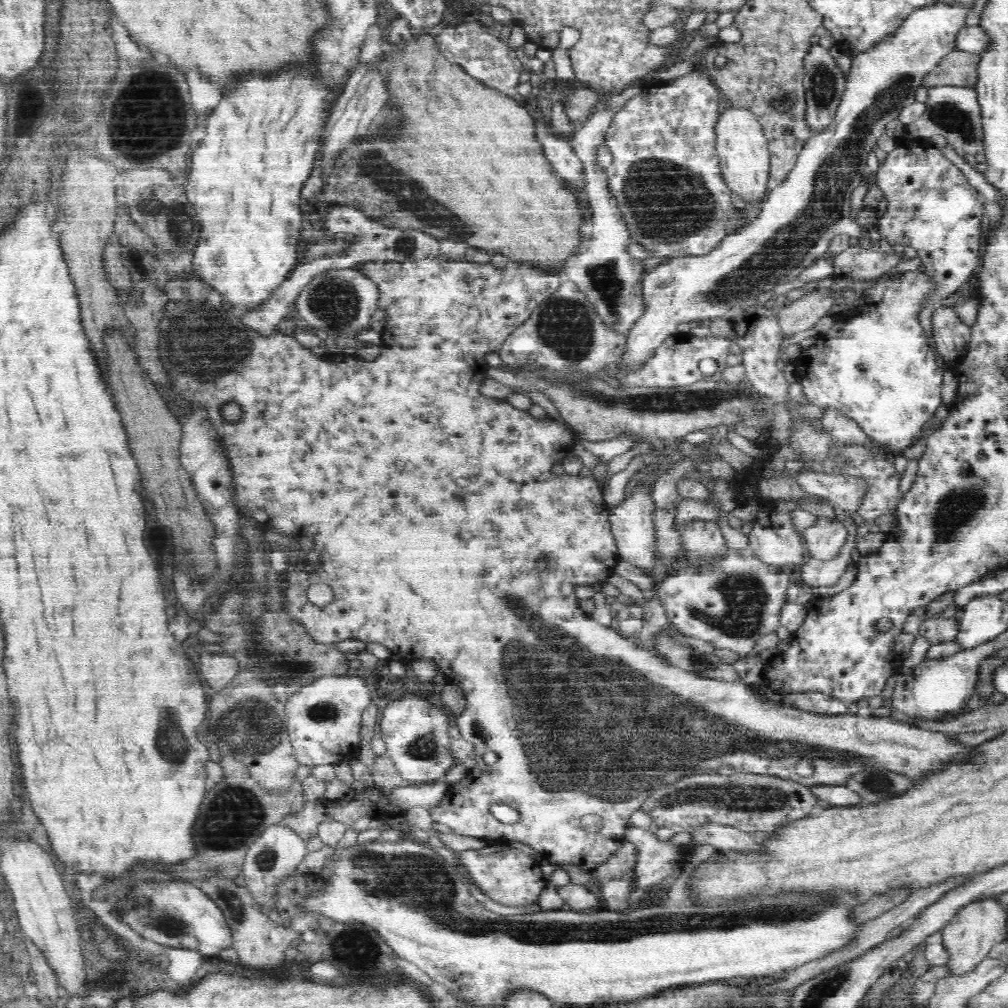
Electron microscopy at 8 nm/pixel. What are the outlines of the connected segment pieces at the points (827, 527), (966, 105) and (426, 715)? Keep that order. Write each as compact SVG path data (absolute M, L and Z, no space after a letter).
M818 517L818 523L804 530L810 557L828 561L838 558L846 544L846 531L842 520L828 520Z
M942 85L928 88L928 100L926 110L914 122L905 124L903 131L915 143L926 144L928 139L934 135L942 135L947 144L959 153L982 152L982 127L979 115L979 104L975 88L966 86Z
M411 694L404 696L400 700L392 701L384 710L383 717L380 720L380 732L378 733L378 736L386 742L387 746L387 752L386 756L395 764L395 767L397 768L398 774L404 778L404 780L408 780L410 784L422 784L422 783L430 783L430 782L436 782L438 780L443 780L444 776L446 775L446 771L455 764L457 761L456 758L454 758L448 750L448 741L449 736L447 735L447 730L450 728L450 726L453 724L452 720L450 720L449 716L446 714L444 710L440 710L440 708L437 708L434 706L434 704L431 704L430 702L426 700L422 700L419 697L419 694Z

